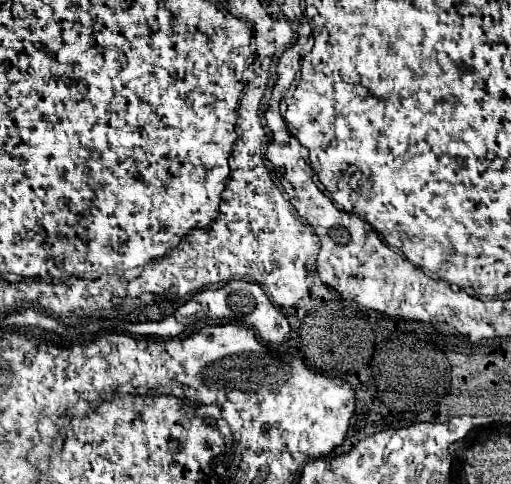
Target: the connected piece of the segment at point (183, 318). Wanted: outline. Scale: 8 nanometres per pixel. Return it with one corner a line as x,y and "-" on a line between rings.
231,281
223,289
217,289
217,291
213,291
213,289
199,291
191,297
191,301
187,301
183,307
179,307
167,319
145,321
145,323
139,323
137,327
129,327
129,323
125,323
125,331
131,333
131,335
153,335
153,337
167,339
167,337
177,337
177,335
189,333
193,329
201,329
205,325
245,325
245,327
253,327
253,329
257,329
257,335
265,343
281,343
289,333
287,319
269,301
265,291
259,285
247,283
247,281

